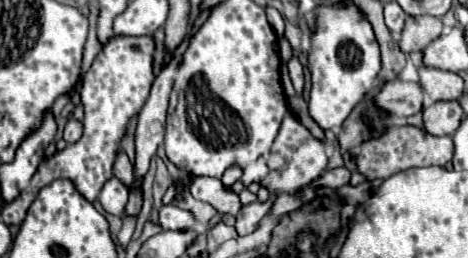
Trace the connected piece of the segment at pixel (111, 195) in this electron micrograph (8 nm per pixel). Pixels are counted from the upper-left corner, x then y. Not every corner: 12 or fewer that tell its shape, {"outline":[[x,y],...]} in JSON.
{"outline":[[109,178],[101,192],[101,206],[123,216],[127,186],[119,178]]}

